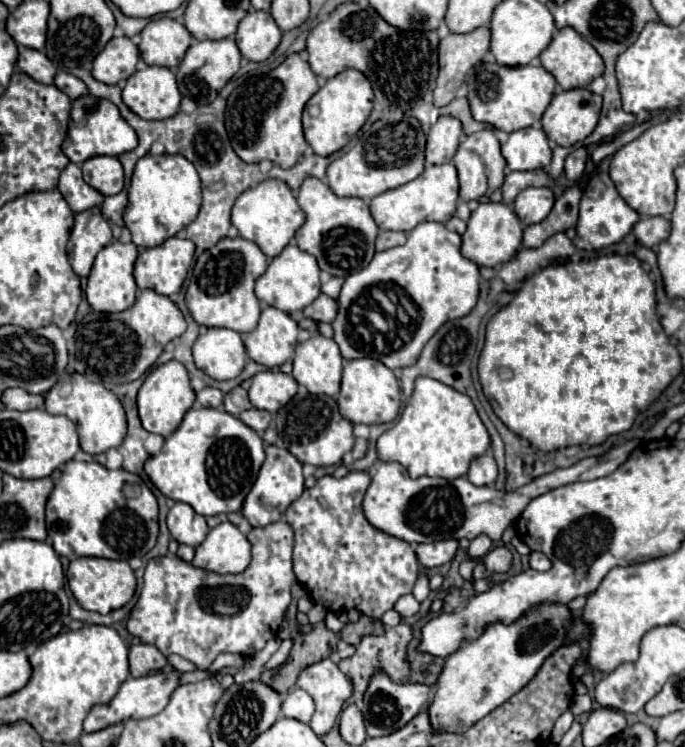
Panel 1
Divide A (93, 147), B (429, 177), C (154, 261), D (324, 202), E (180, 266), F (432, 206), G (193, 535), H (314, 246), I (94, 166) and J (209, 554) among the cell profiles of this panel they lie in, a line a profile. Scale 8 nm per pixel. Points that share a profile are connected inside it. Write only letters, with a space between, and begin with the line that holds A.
A
B F
C E
D H
G
I
J

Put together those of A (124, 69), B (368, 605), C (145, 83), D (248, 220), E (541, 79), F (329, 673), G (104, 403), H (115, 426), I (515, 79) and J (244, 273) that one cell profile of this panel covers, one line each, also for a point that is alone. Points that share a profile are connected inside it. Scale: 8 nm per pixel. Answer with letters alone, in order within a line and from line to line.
A
B
C
D
E I
F
G H
J

